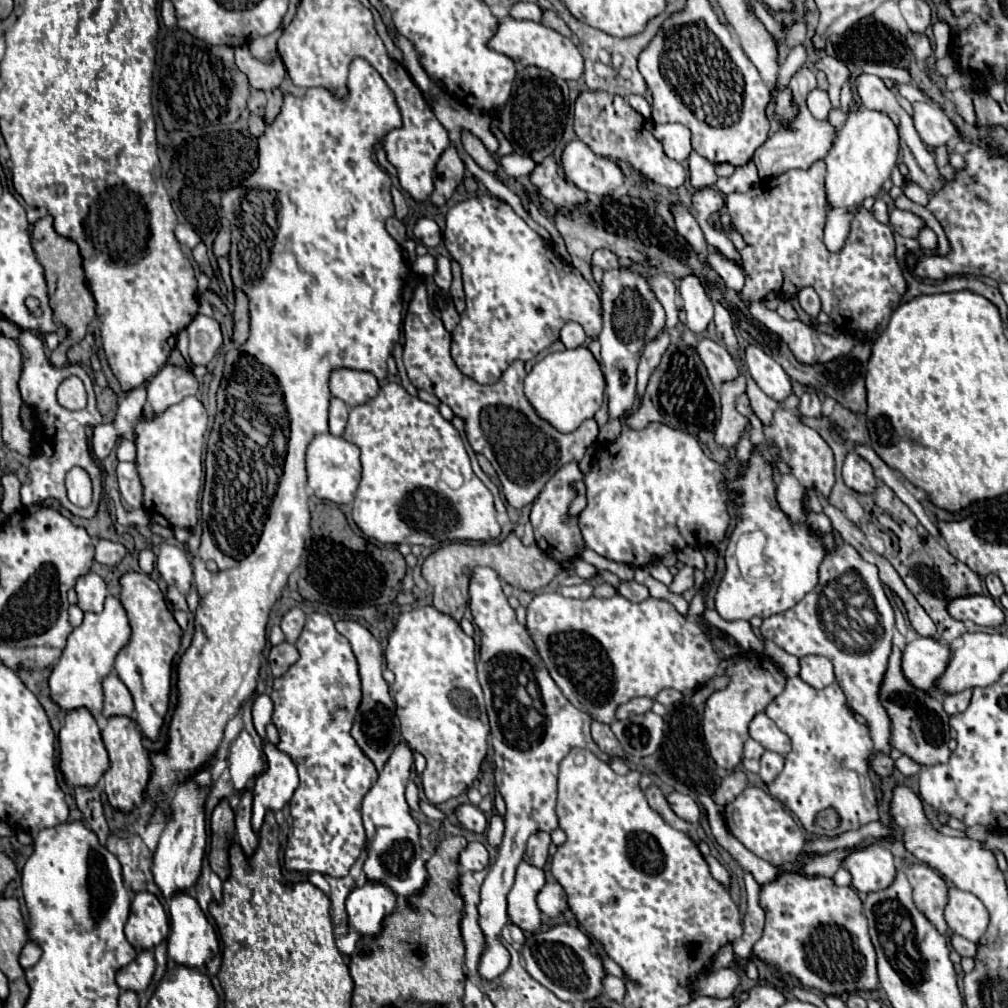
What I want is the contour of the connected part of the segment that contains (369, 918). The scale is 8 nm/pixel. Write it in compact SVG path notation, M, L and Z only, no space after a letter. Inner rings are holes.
M365 880L347 896L347 918L359 934L377 934L383 916L397 906L397 894L385 882Z

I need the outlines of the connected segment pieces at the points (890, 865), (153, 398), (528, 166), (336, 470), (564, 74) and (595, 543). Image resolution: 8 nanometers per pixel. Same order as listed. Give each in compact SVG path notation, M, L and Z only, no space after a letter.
M871 844L871 846L865 846L865 848L859 848L859 850L849 850L849 854L843 858L841 866L853 876L853 888L857 892L875 892L875 890L883 890L887 888L893 878L895 878L895 858L893 854L883 848L881 844Z
M183 330L177 338L177 350L183 354L185 358L185 368L183 366L175 366L175 364L165 364L159 374L149 382L147 390L147 404L143 406L143 414L153 416L157 412L163 412L167 406L181 402L185 396L197 394L199 382L193 374L193 362L187 354L187 346L189 346L189 336Z
M511 154L511 156L503 156L499 160L501 168L505 170L507 176L513 176L513 178L519 178L519 176L529 176L531 170L535 168L535 162L531 158L523 158L519 154Z
M331 432L317 434L307 448L307 478L309 488L317 498L335 504L349 504L355 498L361 480L359 448L347 442L343 436L333 436Z
M509 14L499 18L497 30L493 38L487 44L491 50L505 54L511 58L517 66L537 66L543 70L549 70L553 76L563 78L563 80L577 80L583 74L583 58L579 54L579 48L559 32L537 24L529 20L515 20Z
M653 422L649 424L647 428L643 430L629 430L625 428L623 434L615 440L615 442L609 442L605 444L597 456L593 458L593 464L591 464L591 472L585 480L585 486L587 486L587 506L585 510L581 512L579 516L579 528L581 528L581 534L583 534L583 540L587 544L587 548L595 550L597 554L601 554L603 558L607 560L615 560L615 562L623 562L623 564L629 564L633 568L639 568L639 566L649 566L657 560L661 560L667 552L675 552L675 550L681 550L683 546L701 546L701 544L719 544L727 532L727 526L729 526L729 508L727 508L727 496L723 496L717 488L717 484L723 480L723 474L721 474L721 468L715 460L711 460L709 456L705 456L705 452L701 450L697 438L693 438L691 434L683 434L675 428L669 428L665 424L659 424L659 422Z

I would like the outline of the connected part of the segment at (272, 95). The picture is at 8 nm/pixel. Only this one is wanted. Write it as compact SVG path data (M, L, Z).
M271 88L267 92L267 112L265 112L265 124L269 126L271 122L275 122L275 118L279 116L279 110L283 106L283 90L281 88Z

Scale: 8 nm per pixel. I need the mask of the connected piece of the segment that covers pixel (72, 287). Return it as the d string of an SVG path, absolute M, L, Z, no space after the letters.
M43 216L41 220L37 220L33 224L31 244L33 244L33 250L39 258L39 264L43 266L53 316L55 316L55 320L65 320L65 338L51 352L51 364L63 366L67 362L67 350L73 344L83 340L89 322L95 318L95 302L89 294L89 290L83 286L83 270L81 270L81 258L79 258L77 244L67 240L67 238L61 238L53 230L53 218L51 216Z

